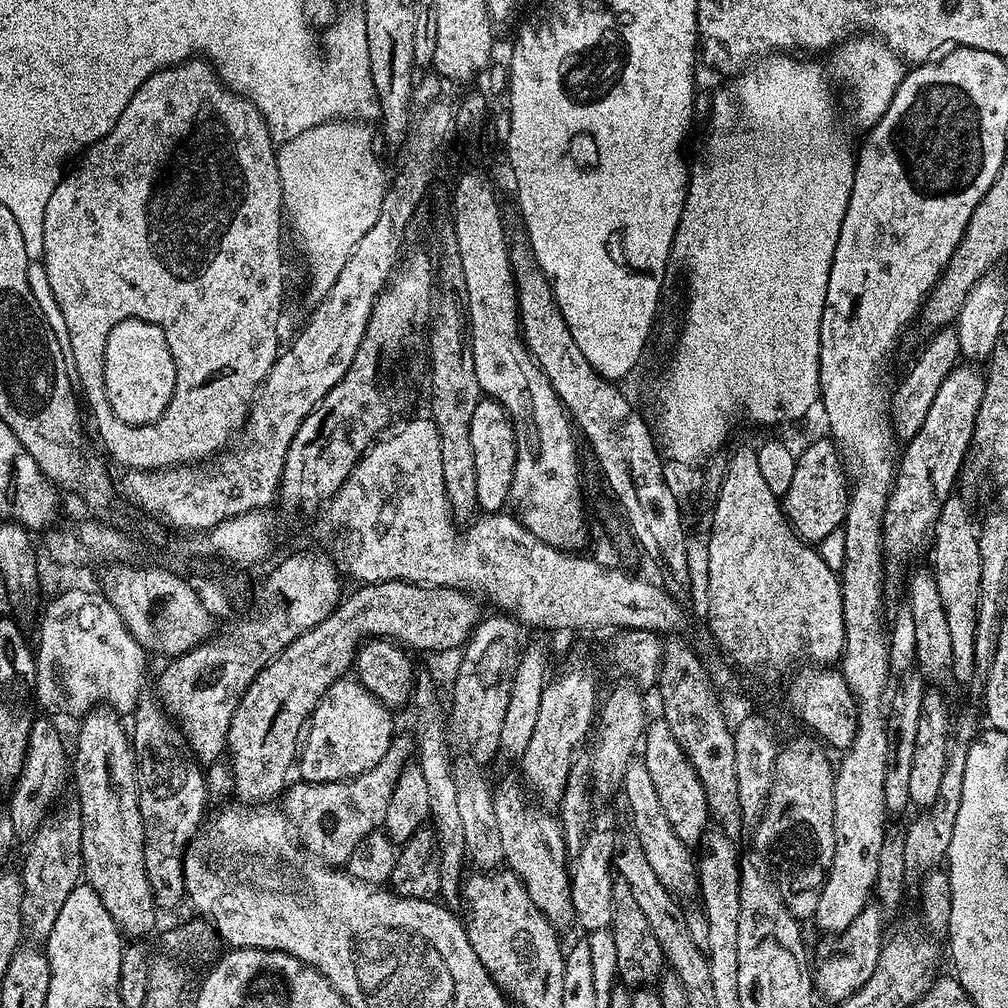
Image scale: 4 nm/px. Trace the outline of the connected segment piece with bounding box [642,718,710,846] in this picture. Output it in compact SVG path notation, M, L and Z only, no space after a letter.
M663 718L654 719L645 727L642 737L643 764L650 772L651 781L658 792L658 799L662 802L666 818L670 820L674 834L682 843L689 846L699 845L705 838L710 826L706 794L703 792L702 782L695 773L690 758L684 753L684 747L674 738L670 726Z

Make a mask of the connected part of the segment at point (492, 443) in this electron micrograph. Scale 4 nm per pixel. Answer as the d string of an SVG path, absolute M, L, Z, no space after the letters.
M480 399L470 423L470 441L474 448L479 511L484 514L501 511L505 507L503 504L507 505L512 495L516 439L512 419L498 401Z

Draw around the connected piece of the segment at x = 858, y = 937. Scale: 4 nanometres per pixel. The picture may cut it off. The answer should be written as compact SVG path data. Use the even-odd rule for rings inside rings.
M870 902L846 926L846 930L835 934L828 934L823 937L824 941L814 948L814 988L832 1003L832 1006L839 1006L843 1000L850 998L862 986L866 986L866 981L870 974L874 974L874 966L878 966L878 954L884 933L885 913L879 903Z

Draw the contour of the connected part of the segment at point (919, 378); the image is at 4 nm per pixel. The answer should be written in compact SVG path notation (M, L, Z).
M955 327L937 329L924 350L919 354L918 360L907 372L898 388L894 388L889 397L889 415L893 425L893 433L901 441L907 442L922 428L926 420L927 411L930 410L934 397L942 382L953 371L959 360L961 352L959 338Z

